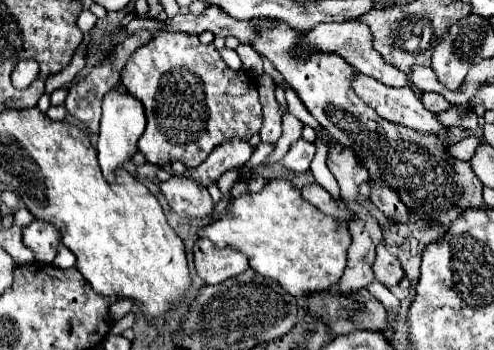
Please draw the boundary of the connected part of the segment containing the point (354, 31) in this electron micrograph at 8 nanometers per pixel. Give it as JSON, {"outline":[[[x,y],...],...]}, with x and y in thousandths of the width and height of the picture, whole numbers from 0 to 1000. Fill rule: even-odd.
{"outline":[[[690,60],[690,66],[646,66],[642,77],[626,83],[621,94],[609,100],[601,134],[597,134],[597,157],[601,163],[621,163],[634,151],[678,151],[690,157],[702,180],[711,180],[723,203],[731,203],[735,214],[747,214],[763,231],[775,231],[791,249],[820,249],[824,243],[824,214],[800,191],[787,191],[771,157],[763,157],[763,146],[751,134],[751,94],[747,77],[739,77],[735,66],[723,60]]]}

